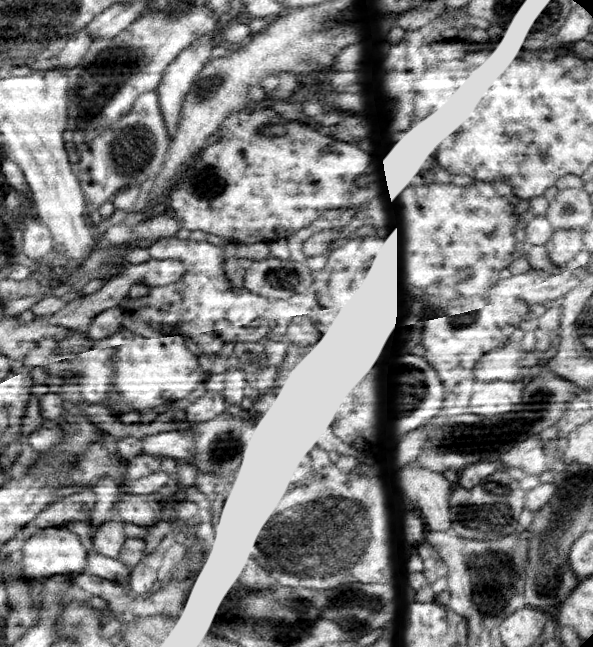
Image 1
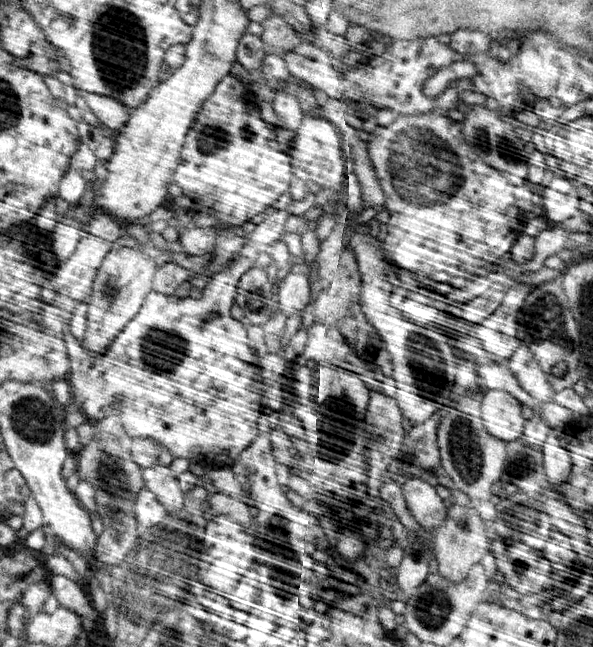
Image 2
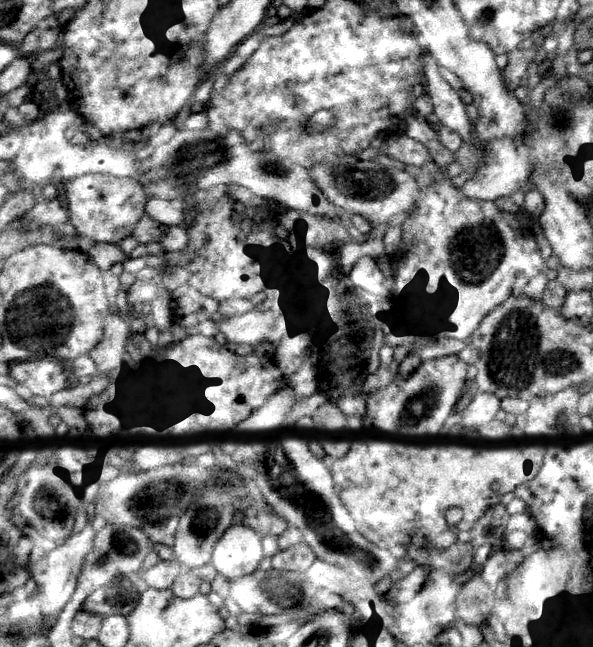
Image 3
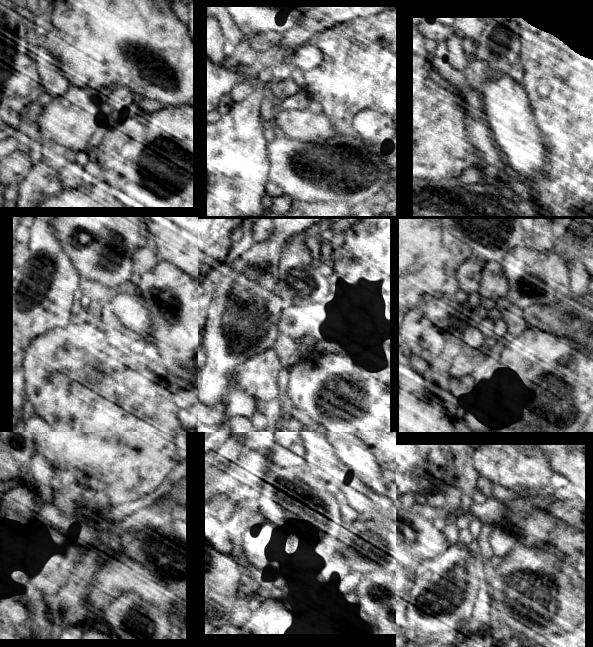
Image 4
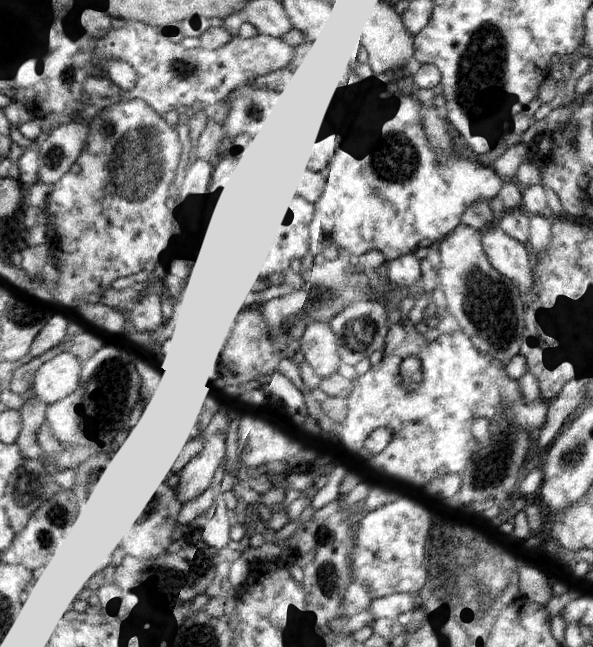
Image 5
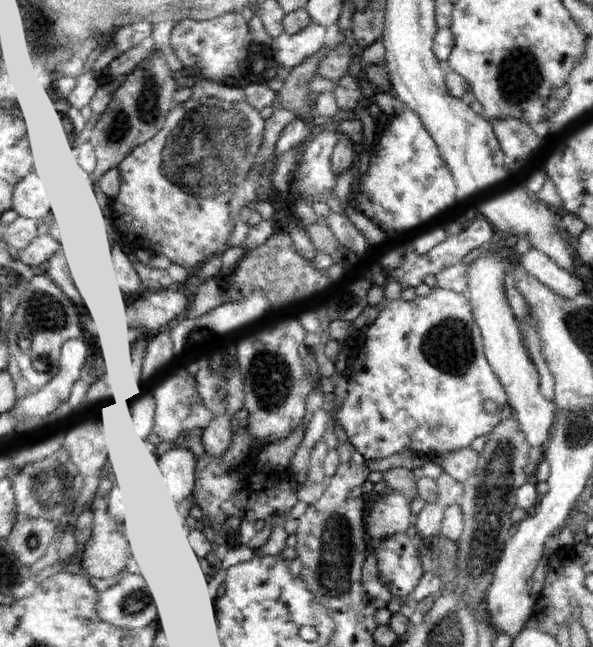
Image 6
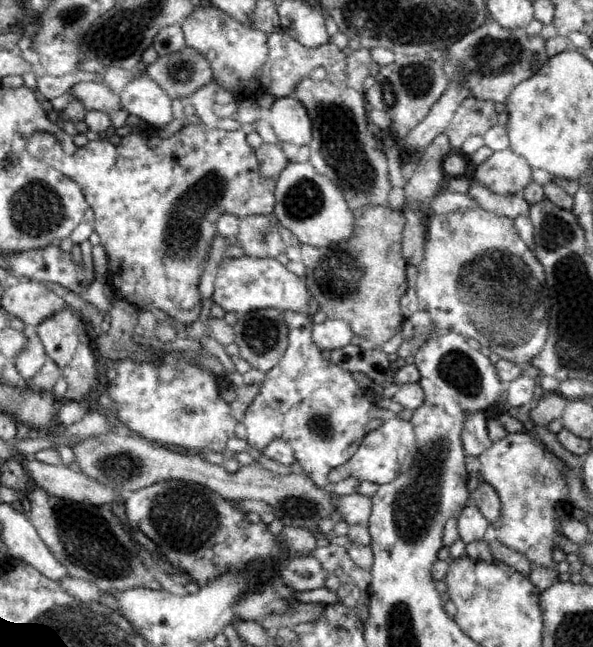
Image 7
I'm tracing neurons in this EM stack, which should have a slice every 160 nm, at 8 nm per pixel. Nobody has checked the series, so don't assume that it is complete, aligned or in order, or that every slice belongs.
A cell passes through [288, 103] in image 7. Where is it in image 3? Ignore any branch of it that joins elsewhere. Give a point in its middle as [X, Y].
[237, 550]

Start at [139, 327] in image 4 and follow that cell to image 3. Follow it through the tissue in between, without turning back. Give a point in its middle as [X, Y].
[483, 406]

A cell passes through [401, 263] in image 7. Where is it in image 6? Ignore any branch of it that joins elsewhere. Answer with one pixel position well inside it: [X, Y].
[294, 286]

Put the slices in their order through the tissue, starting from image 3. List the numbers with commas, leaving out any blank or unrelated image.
3, 4, 5, 2, 6, 1, 7

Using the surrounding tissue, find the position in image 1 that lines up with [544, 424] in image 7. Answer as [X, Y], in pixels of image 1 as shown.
[135, 511]

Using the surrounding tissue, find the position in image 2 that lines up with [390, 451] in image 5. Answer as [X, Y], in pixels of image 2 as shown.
[214, 405]

